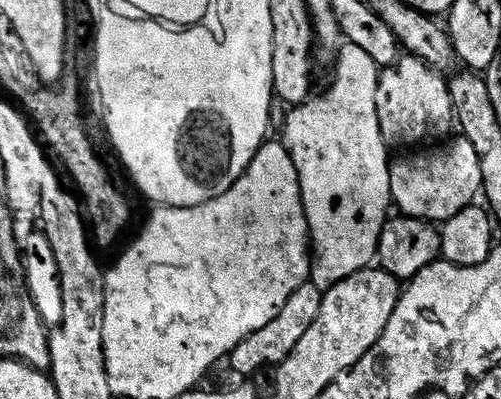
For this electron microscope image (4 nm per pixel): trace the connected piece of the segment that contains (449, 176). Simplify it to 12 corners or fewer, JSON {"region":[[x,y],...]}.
{"region":[[458,136],[390,168],[405,217],[441,224],[482,188],[476,148]]}

